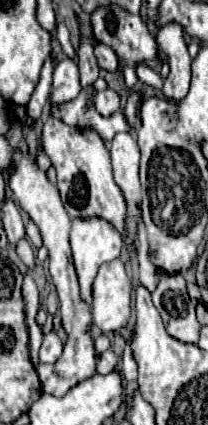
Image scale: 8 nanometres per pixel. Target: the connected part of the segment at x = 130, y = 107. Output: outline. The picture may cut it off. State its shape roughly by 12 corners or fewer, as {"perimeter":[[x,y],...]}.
{"perimeter":[[131,94],[125,106],[125,116],[135,124],[141,104],[141,94]]}

